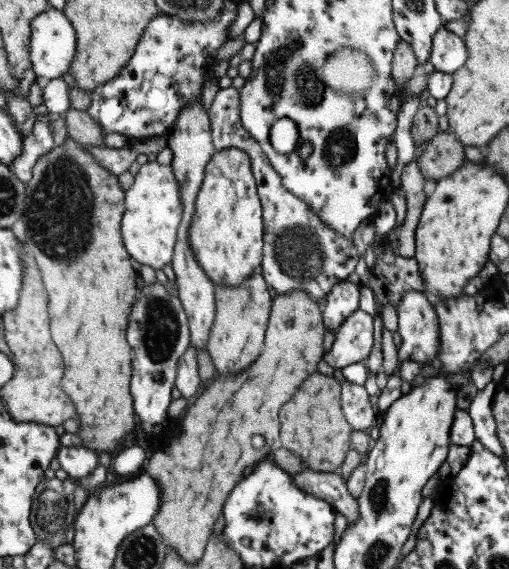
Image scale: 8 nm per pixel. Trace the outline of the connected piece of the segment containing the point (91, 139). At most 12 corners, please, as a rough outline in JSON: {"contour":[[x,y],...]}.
{"contour":[[84,110],[64,114],[68,135],[80,145],[104,145],[100,125]]}

